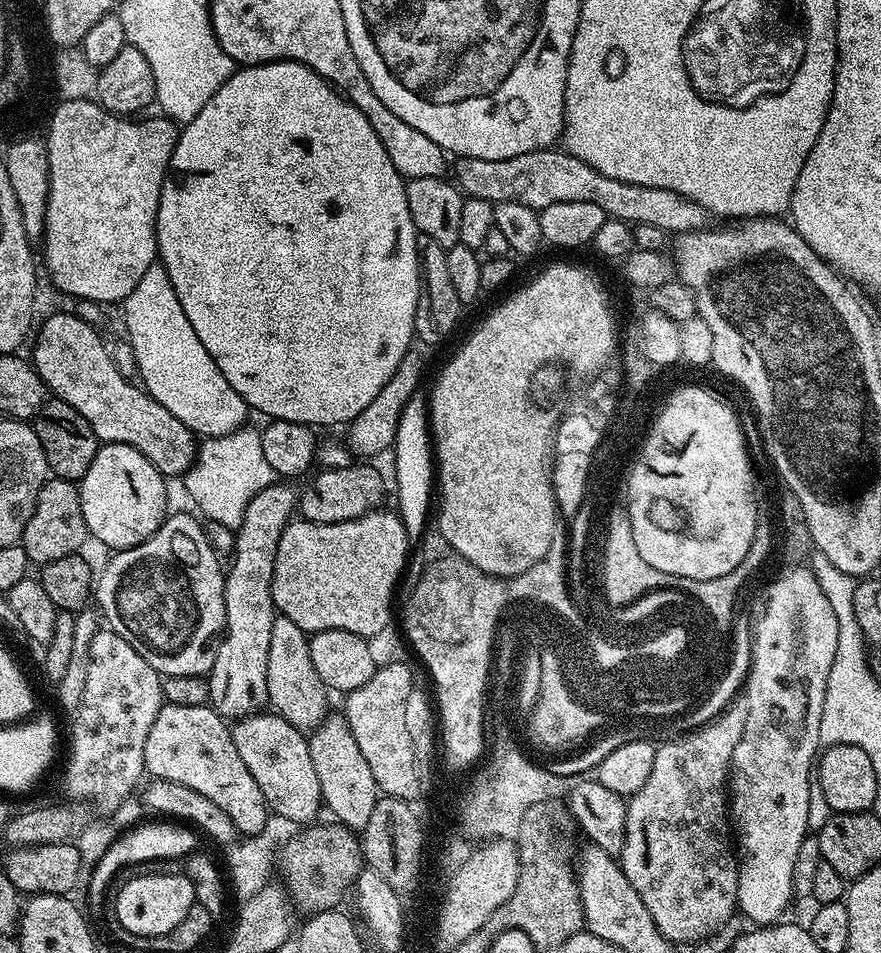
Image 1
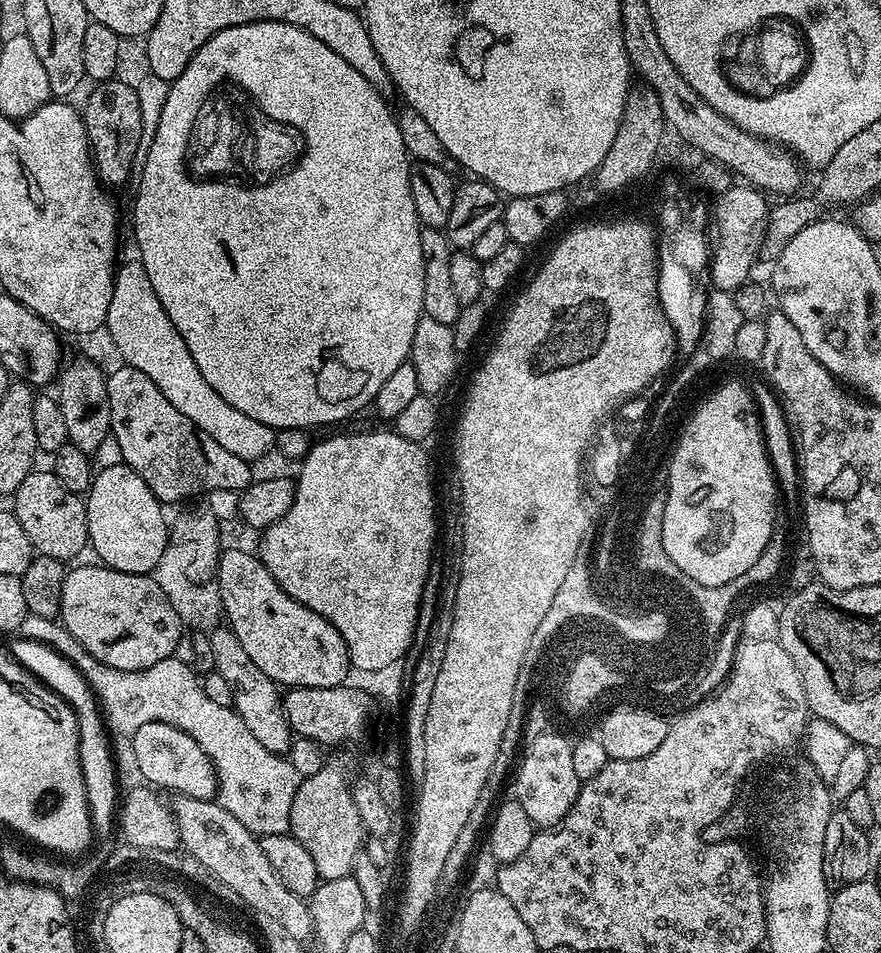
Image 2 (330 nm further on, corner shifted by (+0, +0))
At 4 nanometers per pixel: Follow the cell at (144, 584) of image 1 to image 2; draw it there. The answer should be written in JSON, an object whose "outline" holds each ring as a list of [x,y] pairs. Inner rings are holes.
{"outline":[[[99,563],[84,564],[67,573],[62,586],[59,623],[64,626],[96,659],[122,671],[142,671],[161,662],[177,650],[182,621],[162,592],[162,586],[151,575],[135,576],[105,568]]]}

